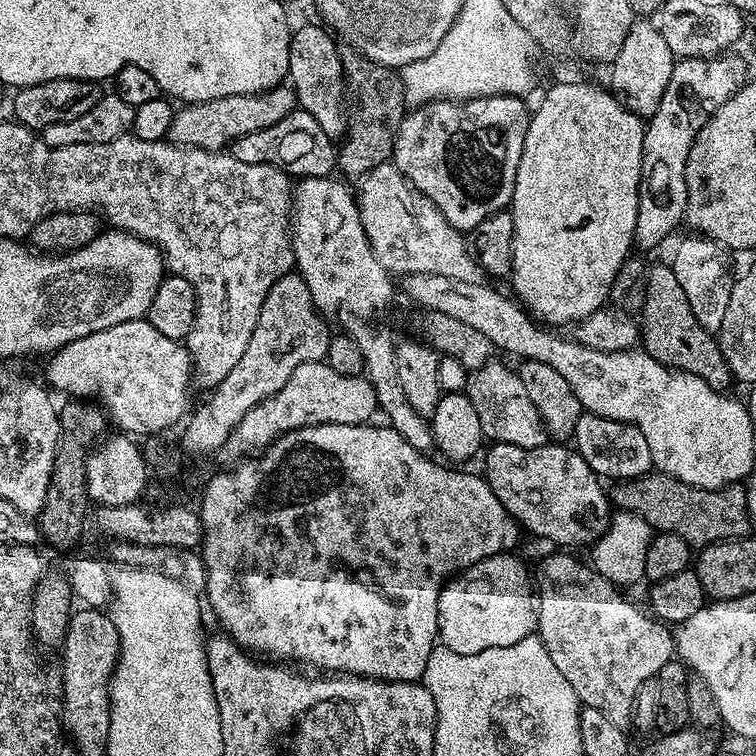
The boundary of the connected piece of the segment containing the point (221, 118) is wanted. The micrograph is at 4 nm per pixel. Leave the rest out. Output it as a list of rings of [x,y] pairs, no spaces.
[[[288,86],[268,88],[264,92],[234,94],[213,100],[184,104],[175,109],[168,136],[175,143],[186,148],[204,148],[208,152],[220,152],[238,138],[274,122],[282,122],[291,112],[297,111],[296,94]]]

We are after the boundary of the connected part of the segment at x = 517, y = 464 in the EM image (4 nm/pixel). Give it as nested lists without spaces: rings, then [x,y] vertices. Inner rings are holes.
[[[546,442],[541,448],[523,448],[513,444],[491,445],[488,452],[488,472],[486,479],[494,494],[502,502],[509,516],[521,529],[529,528],[536,536],[544,540],[553,540],[556,544],[588,544],[596,541],[608,531],[610,515],[610,496],[602,485],[601,477],[590,470],[590,466],[580,457],[579,452],[560,442]]]

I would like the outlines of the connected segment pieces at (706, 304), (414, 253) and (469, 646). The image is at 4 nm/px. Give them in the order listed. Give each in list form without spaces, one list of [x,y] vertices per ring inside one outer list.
[[[707,238],[692,239],[696,240],[684,240],[677,246],[676,253],[670,259],[670,267],[680,279],[682,290],[686,290],[690,310],[694,310],[694,318],[698,318],[707,332],[716,334],[719,333],[722,318],[726,315],[726,305],[730,302],[734,271],[728,265],[729,253],[716,241]]]
[[[395,163],[376,164],[359,177],[358,207],[366,238],[377,256],[397,256],[416,264],[417,269],[450,276],[460,284],[481,283],[482,273],[468,250],[465,233],[459,231],[411,182],[396,169]]]
[[[512,554],[487,556],[476,564],[469,564],[459,575],[449,579],[441,587],[438,602],[440,627],[438,636],[443,647],[454,650],[458,654],[478,654],[482,650],[514,646],[514,642],[522,642],[522,638],[531,636],[537,631],[534,592],[533,589],[532,592],[528,589],[528,572],[518,557],[508,555]]]

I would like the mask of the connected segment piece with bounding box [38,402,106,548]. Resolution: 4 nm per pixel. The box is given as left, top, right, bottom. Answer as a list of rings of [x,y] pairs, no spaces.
[[[68,402],[65,408],[59,409],[60,444],[56,464],[53,466],[53,476],[49,486],[48,499],[43,511],[38,516],[40,535],[49,540],[56,548],[72,548],[80,531],[84,528],[84,515],[88,512],[90,501],[86,486],[85,459],[93,443],[92,435],[100,432],[106,424],[106,416],[99,407],[91,408],[88,402]]]

